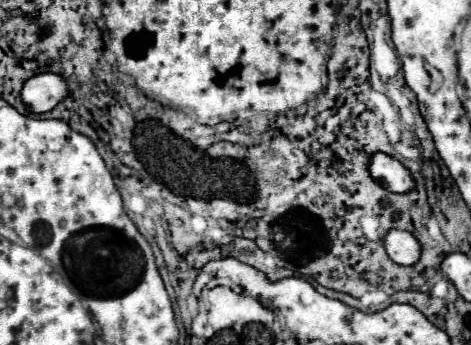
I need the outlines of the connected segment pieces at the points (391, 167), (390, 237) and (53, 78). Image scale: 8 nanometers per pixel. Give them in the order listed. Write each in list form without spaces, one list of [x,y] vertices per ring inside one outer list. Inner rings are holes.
[[[382,152],[372,156],[370,174],[372,174],[372,178],[376,178],[376,182],[380,182],[384,188],[388,188],[390,192],[396,192],[396,194],[412,192],[414,184],[416,184],[410,170],[400,160],[396,160],[388,154],[382,154]]]
[[[390,230],[384,236],[384,248],[388,256],[402,266],[414,266],[420,260],[420,242],[406,230]]]
[[[44,72],[28,78],[20,90],[22,102],[34,114],[52,110],[64,96],[68,96],[66,80],[54,72]]]

